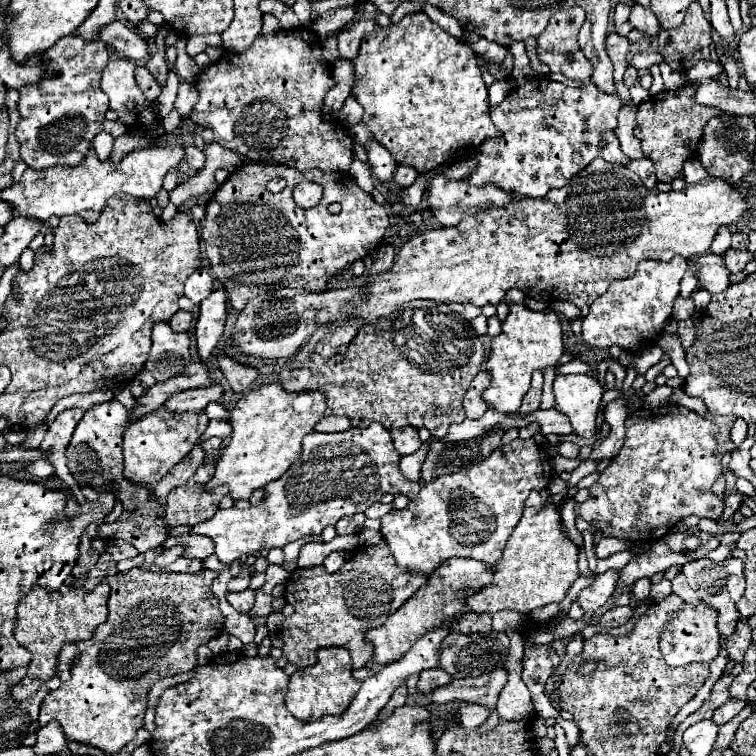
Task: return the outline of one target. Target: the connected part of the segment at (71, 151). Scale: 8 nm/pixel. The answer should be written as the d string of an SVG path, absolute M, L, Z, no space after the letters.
M75 35L61 37L53 49L43 51L39 55L43 63L51 65L43 73L43 81L35 85L27 85L19 89L19 113L21 121L17 125L17 139L21 143L21 159L31 167L31 169L47 169L53 165L77 165L89 151L93 137L103 129L103 119L109 109L109 99L101 91L101 73L107 67L109 61L109 51L101 41L85 41Z

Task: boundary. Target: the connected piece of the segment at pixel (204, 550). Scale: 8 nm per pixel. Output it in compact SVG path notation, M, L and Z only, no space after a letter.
M179 535L179 537L169 537L165 541L167 547L173 547L173 545L183 545L185 547L185 553L183 557L187 559L197 559L197 561L203 561L207 559L213 551L215 551L215 543L211 543L211 539L207 539L205 535Z

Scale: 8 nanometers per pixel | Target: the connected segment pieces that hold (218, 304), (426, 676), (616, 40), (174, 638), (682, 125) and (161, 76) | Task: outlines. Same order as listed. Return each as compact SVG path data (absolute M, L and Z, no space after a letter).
M217 289L207 299L203 299L199 307L195 337L199 355L203 359L207 359L213 353L217 341L223 335L225 321L227 321L227 293L223 289Z
M427 669L427 671L423 671L423 673L419 675L417 687L419 687L421 693L429 693L429 691L435 689L435 687L447 685L451 679L453 679L453 677L447 675L443 669Z
M611 33L611 35L607 37L607 53L609 53L611 63L613 63L613 67L615 67L613 79L615 79L615 87L617 87L617 91L619 91L619 97L621 97L623 101L625 101L625 99L631 101L629 89L627 89L625 83L623 83L623 73L625 73L625 69L627 69L627 65L629 65L629 61L627 61L627 49L629 49L627 37L621 37L621 35L617 35L617 33Z
M131 569L105 579L111 585L109 617L89 641L77 641L71 679L51 691L39 713L39 725L59 721L67 739L89 743L107 755L119 753L143 727L151 687L169 675L197 667L197 647L223 631L219 601L211 591L215 571L151 573Z
M685 83L679 89L665 89L649 97L637 109L637 125L635 137L641 141L643 153L655 163L657 179L663 183L671 183L677 177L683 177L683 163L697 155L697 145L703 137L703 129L711 117L723 115L715 107L707 107L697 103L695 91L697 83Z
M159 25L159 35L155 39L155 47L157 47L157 53L151 55L151 59L147 61L147 69L155 75L155 79L159 81L161 87L165 87L165 81L167 81L167 61L165 61L165 35L167 35L167 29L165 25Z

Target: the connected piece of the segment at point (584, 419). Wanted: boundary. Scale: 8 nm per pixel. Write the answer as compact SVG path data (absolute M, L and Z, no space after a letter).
M557 375L553 383L557 409L565 413L579 437L591 439L597 431L595 419L603 399L603 385L591 375Z

